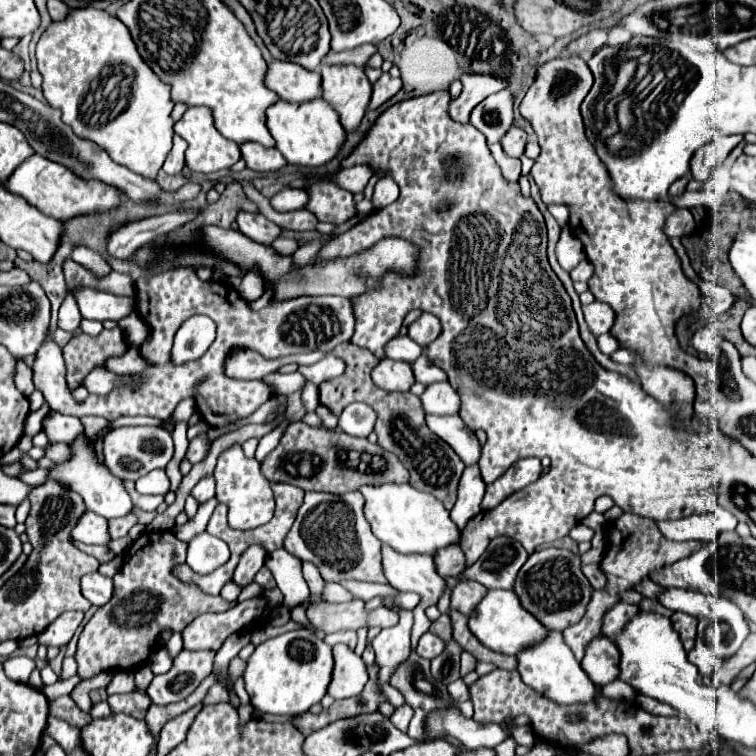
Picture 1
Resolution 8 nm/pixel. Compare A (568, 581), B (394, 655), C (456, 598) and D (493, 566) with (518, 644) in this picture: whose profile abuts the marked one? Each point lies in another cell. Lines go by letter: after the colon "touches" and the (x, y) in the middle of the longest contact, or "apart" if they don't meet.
A: touches (529, 611)
B: apart
C: touches (477, 605)
D: touches (501, 589)

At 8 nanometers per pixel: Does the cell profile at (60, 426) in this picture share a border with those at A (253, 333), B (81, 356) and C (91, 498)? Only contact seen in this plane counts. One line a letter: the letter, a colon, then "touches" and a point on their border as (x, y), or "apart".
A: touches (64, 413)
B: apart
C: touches (75, 436)

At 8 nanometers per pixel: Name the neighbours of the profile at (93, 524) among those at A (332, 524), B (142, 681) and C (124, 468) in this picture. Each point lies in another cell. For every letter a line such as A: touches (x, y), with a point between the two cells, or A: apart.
A: apart
B: apart
C: apart

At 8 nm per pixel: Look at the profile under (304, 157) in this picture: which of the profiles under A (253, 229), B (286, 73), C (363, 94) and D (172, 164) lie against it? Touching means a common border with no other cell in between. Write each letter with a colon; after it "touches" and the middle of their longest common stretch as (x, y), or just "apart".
A: apart
B: touches (299, 103)
C: touches (336, 112)
D: apart

